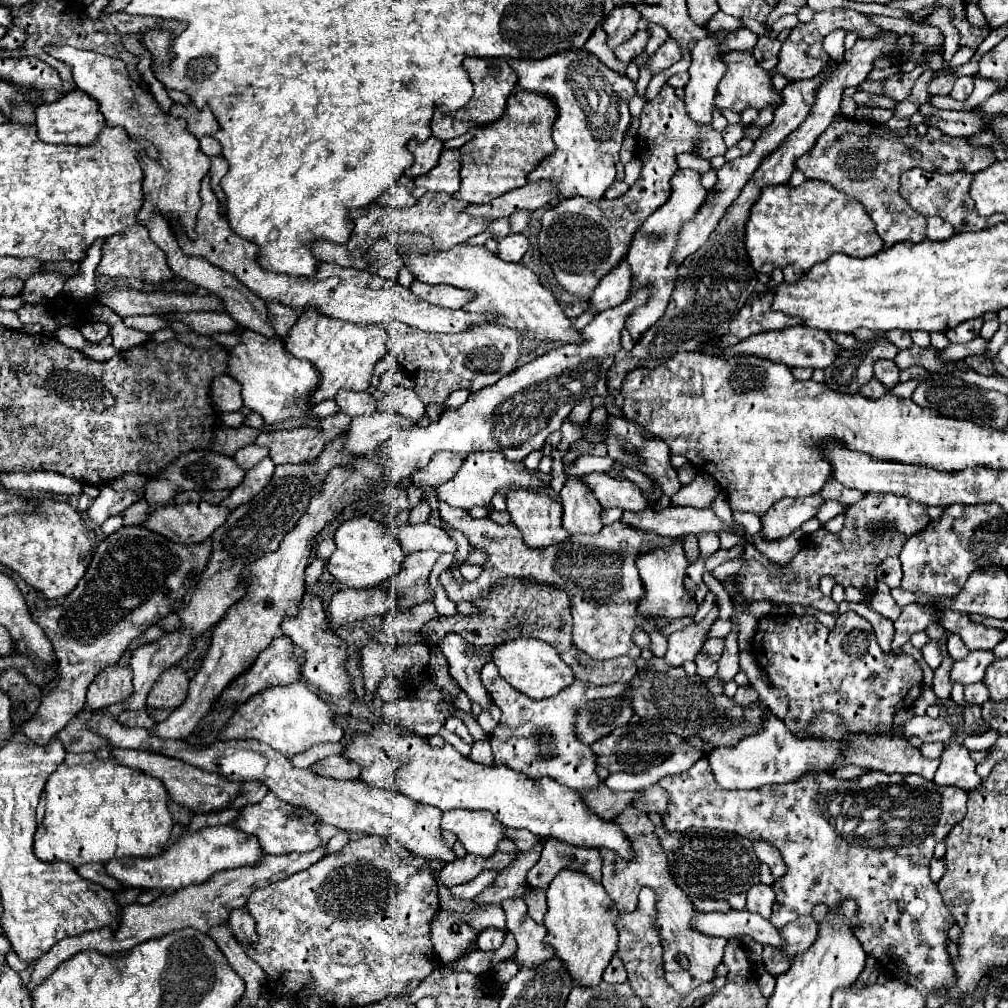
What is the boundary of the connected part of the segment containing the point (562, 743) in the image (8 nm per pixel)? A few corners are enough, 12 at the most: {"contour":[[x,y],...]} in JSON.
{"contour":[[493,662],[481,682],[501,720],[495,764],[597,788],[597,762],[575,736],[577,710],[627,684],[575,680],[533,700]]}

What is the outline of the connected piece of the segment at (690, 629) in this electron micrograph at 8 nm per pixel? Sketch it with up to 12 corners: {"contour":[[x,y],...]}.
{"contour":[[719,610],[669,636],[665,660],[681,666],[695,660]]}

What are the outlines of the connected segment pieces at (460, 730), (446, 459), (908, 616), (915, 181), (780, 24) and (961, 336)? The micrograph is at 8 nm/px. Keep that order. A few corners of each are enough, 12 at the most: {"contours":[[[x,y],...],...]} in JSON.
{"contours":[[[449,718],[445,728],[467,744],[473,744],[467,726],[459,718]],[[437,452],[411,476],[419,488],[443,484],[467,452]],[[909,604],[895,622],[893,650],[939,616],[933,606]],[[903,172],[899,192],[923,216],[955,232],[1007,222],[981,218],[969,196],[973,174]],[[795,14],[781,16],[771,30],[781,32],[797,26]],[[983,318],[967,320],[945,336],[949,342],[969,342],[979,336]]]}

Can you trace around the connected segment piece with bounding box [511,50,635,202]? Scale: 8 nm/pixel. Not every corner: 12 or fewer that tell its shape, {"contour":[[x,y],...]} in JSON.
{"contour":[[595,54],[513,60],[551,94],[557,150],[529,174],[557,198],[615,182],[633,82]]}

